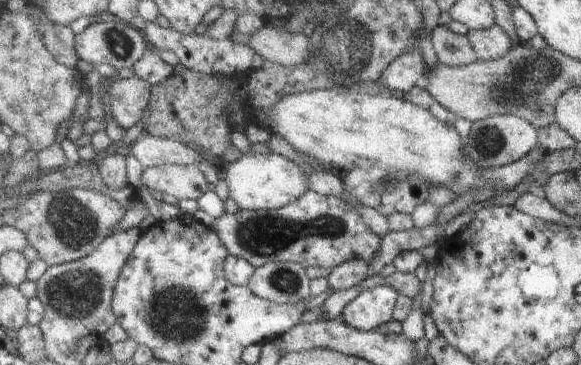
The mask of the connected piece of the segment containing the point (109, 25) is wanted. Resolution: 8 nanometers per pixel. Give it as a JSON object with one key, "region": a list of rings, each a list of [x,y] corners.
{"region":[[[92,20],[80,34],[76,34],[76,54],[80,61],[97,66],[109,64],[115,70],[133,67],[152,46],[147,42],[145,33],[137,29],[134,24],[126,21],[101,22]]]}

